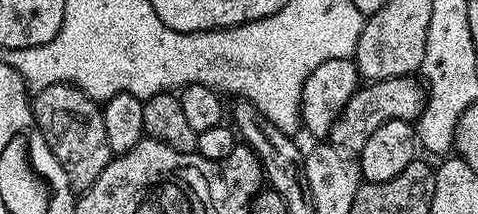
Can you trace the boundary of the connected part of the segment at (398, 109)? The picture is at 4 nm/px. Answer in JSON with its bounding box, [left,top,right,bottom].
[331,76,425,155]

